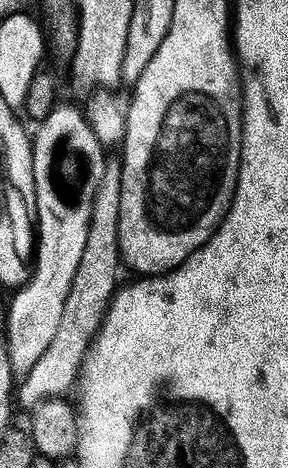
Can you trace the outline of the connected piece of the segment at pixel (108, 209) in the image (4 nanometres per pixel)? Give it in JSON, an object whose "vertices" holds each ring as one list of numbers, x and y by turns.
{"vertices":[[97,183,95,200,92,203,91,224,87,230,86,246,78,262,66,302,63,303,61,321,57,333,46,348,42,357,23,377,23,384,16,394,17,403,25,410,31,410,47,398,61,397,77,383,84,356,96,336,111,303,117,284,116,276,120,267,119,248,117,246,118,198,121,196,119,183]]}

